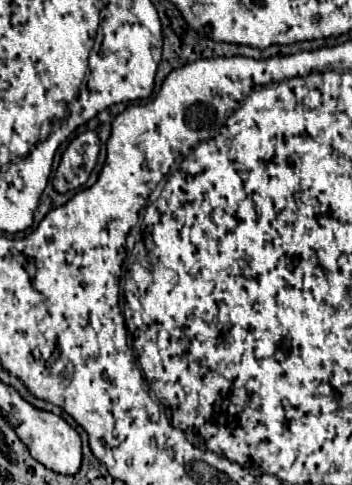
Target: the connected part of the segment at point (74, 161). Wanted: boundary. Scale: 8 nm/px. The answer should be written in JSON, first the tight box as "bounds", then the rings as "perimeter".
{"bounds":[52,132,100,194],"perimeter":[[[96,132],[78,134],[62,154],[60,166],[52,180],[54,190],[66,194],[70,190],[80,188],[88,180],[92,168],[96,166],[98,150],[100,150],[100,140]]]}

